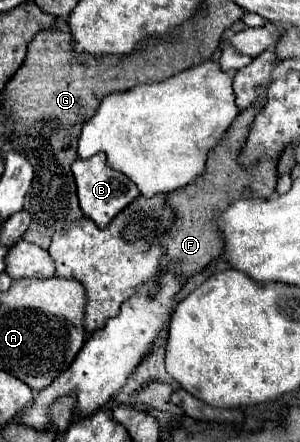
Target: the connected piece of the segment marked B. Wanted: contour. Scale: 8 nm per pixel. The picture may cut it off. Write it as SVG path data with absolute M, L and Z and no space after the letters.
M103 152L87 158L87 160L81 160L77 158L73 164L71 164L71 170L73 170L73 176L75 176L75 182L77 182L77 196L79 196L79 204L81 204L81 210L85 216L89 216L99 228L103 228L105 224L109 224L113 220L113 216L117 216L135 196L139 196L139 190L137 186L133 186L133 182L107 166L107 156Z

